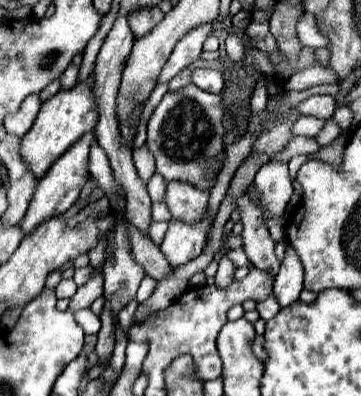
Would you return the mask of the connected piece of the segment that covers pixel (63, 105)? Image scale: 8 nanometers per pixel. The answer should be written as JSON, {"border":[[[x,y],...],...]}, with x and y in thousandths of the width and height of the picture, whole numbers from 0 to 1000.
{"border":[[[258,189],[235,205],[208,215],[191,230],[163,230],[158,240],[147,240],[136,255],[125,255],[114,265],[114,280],[91,311],[91,321],[80,326],[80,336],[58,351],[58,371],[53,386],[64,396],[64,407],[75,412],[80,432],[91,437],[97,452],[114,452],[136,422],[197,371],[208,366],[235,336],[258,331],[263,311],[269,311],[269,280],[263,280],[263,255],[258,255],[258,235],[252,235],[252,199]]]}

